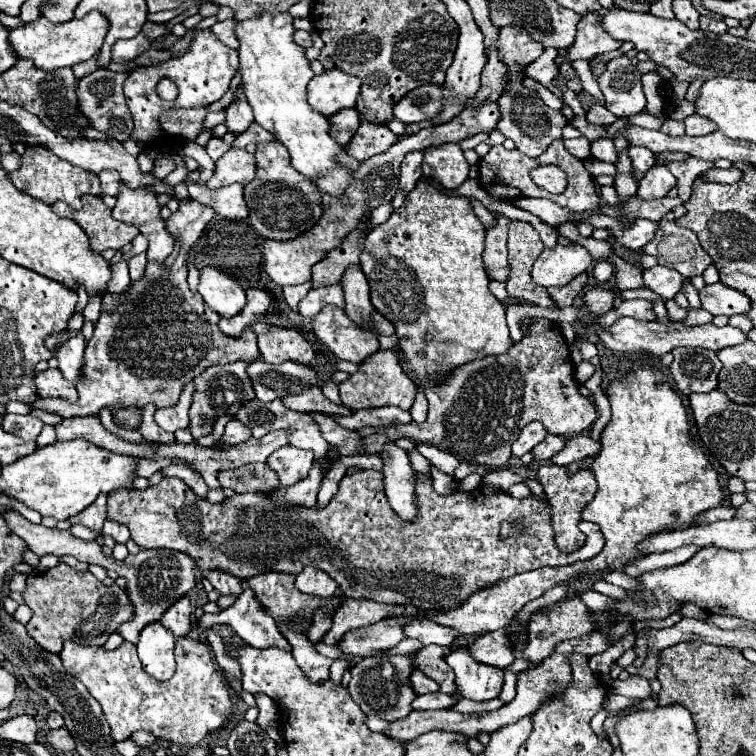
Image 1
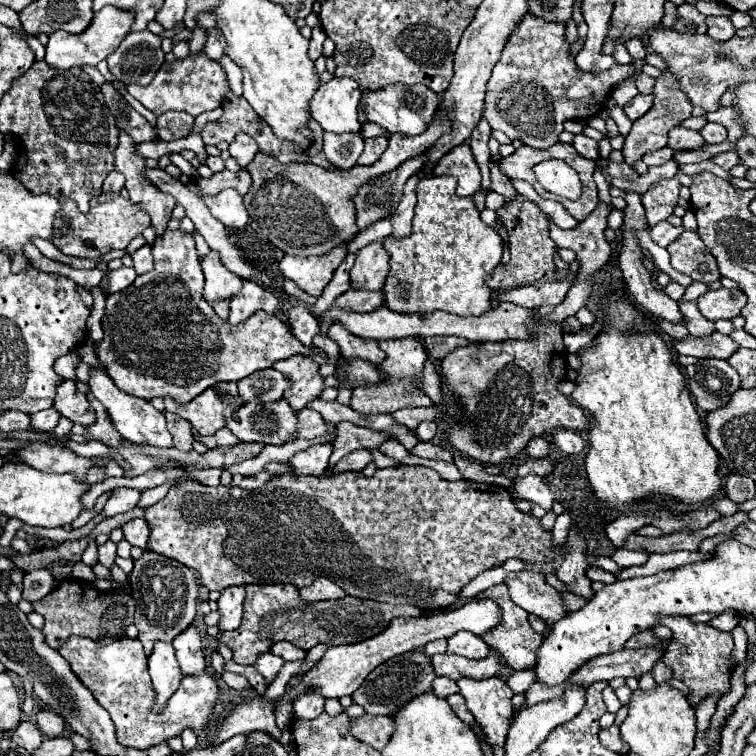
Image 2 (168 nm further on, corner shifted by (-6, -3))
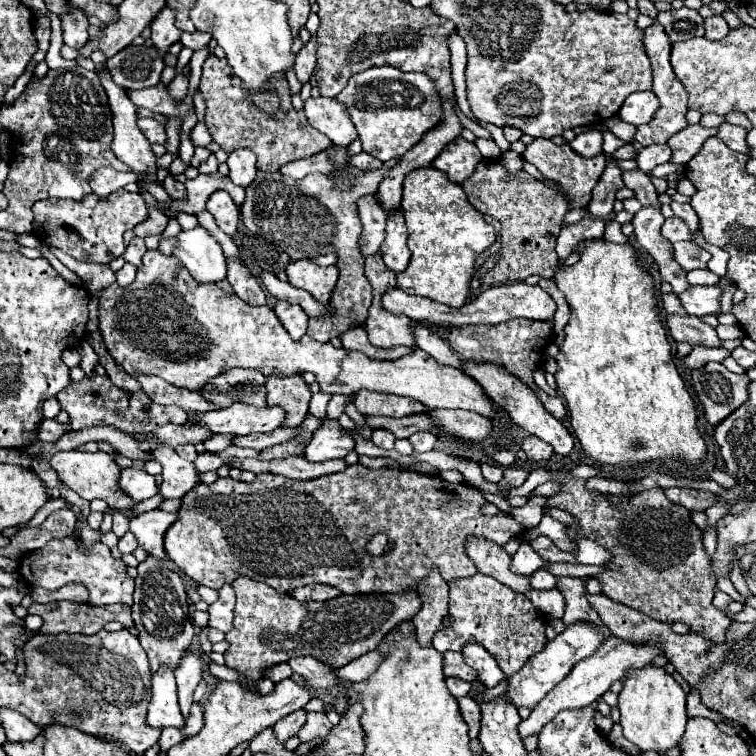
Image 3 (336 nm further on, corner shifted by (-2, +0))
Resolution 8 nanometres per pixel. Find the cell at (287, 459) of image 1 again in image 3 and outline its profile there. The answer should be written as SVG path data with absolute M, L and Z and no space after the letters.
M325 419L323 427L315 431L315 437L305 449L309 461L327 461L327 459L345 459L349 451L355 449L355 439L343 431L337 419Z

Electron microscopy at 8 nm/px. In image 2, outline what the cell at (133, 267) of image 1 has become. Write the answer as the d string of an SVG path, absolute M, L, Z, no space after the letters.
M143 246L139 248L133 256L133 268L137 274L147 274L153 268L153 256L151 256L151 246Z

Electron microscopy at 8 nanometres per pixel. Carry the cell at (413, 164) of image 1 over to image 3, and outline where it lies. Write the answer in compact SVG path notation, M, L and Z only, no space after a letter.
M393 211L387 217L387 231L381 251L387 269L391 269L393 273L401 273L403 269L407 269L411 251L407 249L407 229L403 223L403 211Z

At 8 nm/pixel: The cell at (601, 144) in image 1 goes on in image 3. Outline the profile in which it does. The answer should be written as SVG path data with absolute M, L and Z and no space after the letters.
M625 171L623 173L623 181L625 181L625 187L629 187L633 193L635 193L635 199L639 199L639 203L643 207L647 205L661 205L659 199L657 199L657 193L655 193L655 187L649 179L647 173L643 171Z

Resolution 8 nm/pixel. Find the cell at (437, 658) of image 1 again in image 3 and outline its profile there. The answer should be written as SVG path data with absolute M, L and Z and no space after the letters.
M447 651L445 653L445 661L443 661L443 671L445 671L445 677L457 677L457 679L463 679L463 681L469 681L473 683L475 681L475 669L471 669L467 663L463 663L463 657L461 653L453 653L453 651Z

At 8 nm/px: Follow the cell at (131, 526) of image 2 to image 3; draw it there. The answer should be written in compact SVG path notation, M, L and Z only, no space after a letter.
M161 509L141 513L131 519L131 533L137 537L139 545L155 559L169 559L163 549L163 533L175 523L175 513Z

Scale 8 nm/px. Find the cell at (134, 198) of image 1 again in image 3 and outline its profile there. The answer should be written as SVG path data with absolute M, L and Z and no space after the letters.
M107 67L101 69L99 79L101 79L101 85L103 85L105 93L107 93L109 107L113 111L113 127L115 127L115 137L113 137L113 145L111 145L113 147L113 153L117 155L117 159L121 159L123 163L127 163L133 169L133 173L143 173L145 169L149 171L147 177L139 177L139 179L157 183L157 179L155 179L155 161L157 161L157 157L151 151L151 143L143 137L141 129L137 127L137 119L139 119L137 117L137 107L131 103L131 99L127 95L127 89L115 85L115 81L113 81L113 77L111 77L111 73L109 73Z

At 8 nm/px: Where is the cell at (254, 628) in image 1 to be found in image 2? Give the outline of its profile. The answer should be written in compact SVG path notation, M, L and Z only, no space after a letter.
M285 640L275 642L275 644L271 646L271 652L273 652L273 654L277 654L277 656L281 656L281 658L283 658L283 660L287 660L287 662L293 662L293 660L303 660L303 658L305 658L305 650L297 648L295 644L285 642Z

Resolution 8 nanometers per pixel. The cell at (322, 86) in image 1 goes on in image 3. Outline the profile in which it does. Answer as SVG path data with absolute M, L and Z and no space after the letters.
M309 97L305 101L305 115L317 131L327 135L339 147L349 147L357 139L349 111L337 99Z

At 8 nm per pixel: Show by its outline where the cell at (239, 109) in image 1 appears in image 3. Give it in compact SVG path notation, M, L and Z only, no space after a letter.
M249 149L233 151L227 159L227 165L229 165L229 179L235 185L245 189L247 185L251 185L251 181L255 181L255 175L257 175L255 153L251 153Z

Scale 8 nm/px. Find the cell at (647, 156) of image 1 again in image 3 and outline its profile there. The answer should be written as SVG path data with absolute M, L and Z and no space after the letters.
M649 145L649 147L643 147L637 155L637 167L645 173L649 173L653 167L661 165L661 163L667 163L671 159L671 147L669 145Z

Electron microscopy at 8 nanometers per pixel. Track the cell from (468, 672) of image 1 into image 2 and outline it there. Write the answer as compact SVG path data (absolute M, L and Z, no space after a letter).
M487 678L487 680L457 680L459 694L465 698L469 712L473 712L475 720L483 724L489 744L505 744L509 718L513 714L511 706L511 688L503 678Z

